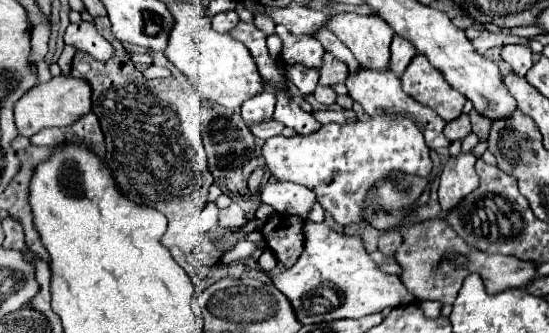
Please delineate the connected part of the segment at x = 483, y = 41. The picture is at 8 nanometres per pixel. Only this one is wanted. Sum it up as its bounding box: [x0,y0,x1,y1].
[466,28,528,52]

